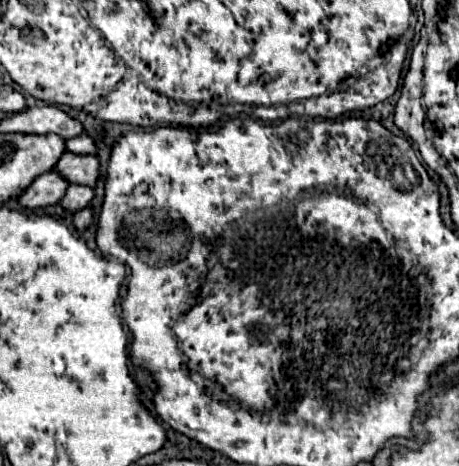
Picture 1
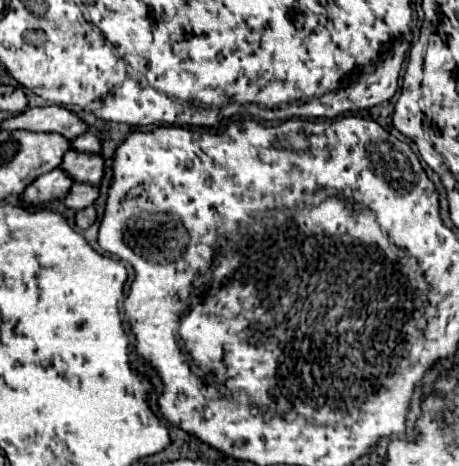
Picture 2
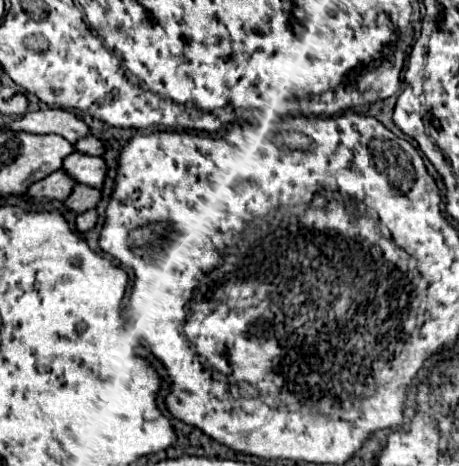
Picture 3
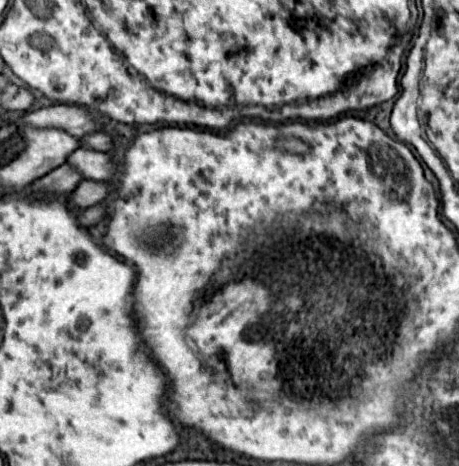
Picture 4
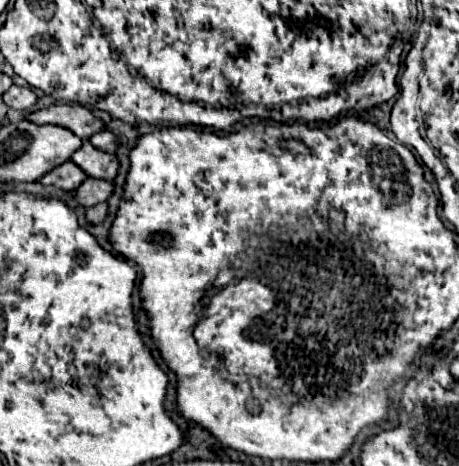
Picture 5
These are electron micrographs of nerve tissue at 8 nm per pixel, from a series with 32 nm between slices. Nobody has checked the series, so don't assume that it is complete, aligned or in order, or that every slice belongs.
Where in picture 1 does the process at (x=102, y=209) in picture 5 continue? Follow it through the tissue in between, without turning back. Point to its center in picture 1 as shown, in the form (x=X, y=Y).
(x=82, y=220)

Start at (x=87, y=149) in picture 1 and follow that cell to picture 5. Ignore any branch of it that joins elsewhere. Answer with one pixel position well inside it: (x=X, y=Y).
(x=104, y=141)

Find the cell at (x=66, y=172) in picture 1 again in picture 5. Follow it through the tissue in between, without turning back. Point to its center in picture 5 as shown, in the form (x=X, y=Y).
(x=101, y=166)

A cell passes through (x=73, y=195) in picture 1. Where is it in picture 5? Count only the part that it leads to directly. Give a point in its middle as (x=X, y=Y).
(x=93, y=193)

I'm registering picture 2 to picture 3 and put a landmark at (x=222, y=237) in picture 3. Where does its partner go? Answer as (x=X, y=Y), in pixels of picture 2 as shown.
(x=220, y=241)

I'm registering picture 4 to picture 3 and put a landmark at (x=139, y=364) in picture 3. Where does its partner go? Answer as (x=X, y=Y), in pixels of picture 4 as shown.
(x=138, y=368)

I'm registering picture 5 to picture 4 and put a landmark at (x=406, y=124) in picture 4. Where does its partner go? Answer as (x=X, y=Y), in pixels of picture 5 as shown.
(x=406, y=124)

